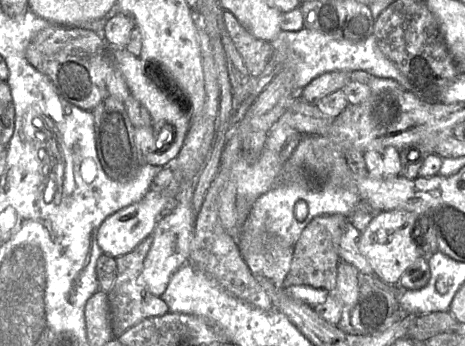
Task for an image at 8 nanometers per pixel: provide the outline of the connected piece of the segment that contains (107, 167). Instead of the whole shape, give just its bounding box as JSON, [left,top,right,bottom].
[92,95,139,182]

